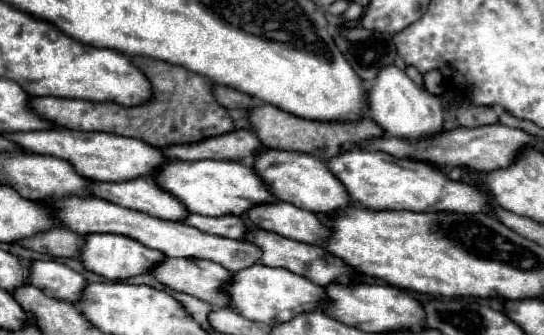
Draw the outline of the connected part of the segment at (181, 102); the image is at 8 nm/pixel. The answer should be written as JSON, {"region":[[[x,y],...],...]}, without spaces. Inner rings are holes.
{"region":[[[132,57],[132,63],[138,69],[146,71],[146,77],[152,81],[154,87],[152,99],[140,107],[122,107],[116,103],[92,103],[82,99],[58,99],[58,97],[32,99],[32,107],[38,115],[46,117],[56,127],[66,127],[74,131],[116,133],[124,137],[142,139],[154,147],[190,145],[190,143],[200,143],[208,137],[218,137],[234,131],[234,123],[228,111],[214,97],[214,83],[210,83],[206,77],[194,75],[184,67],[150,57]]]}

